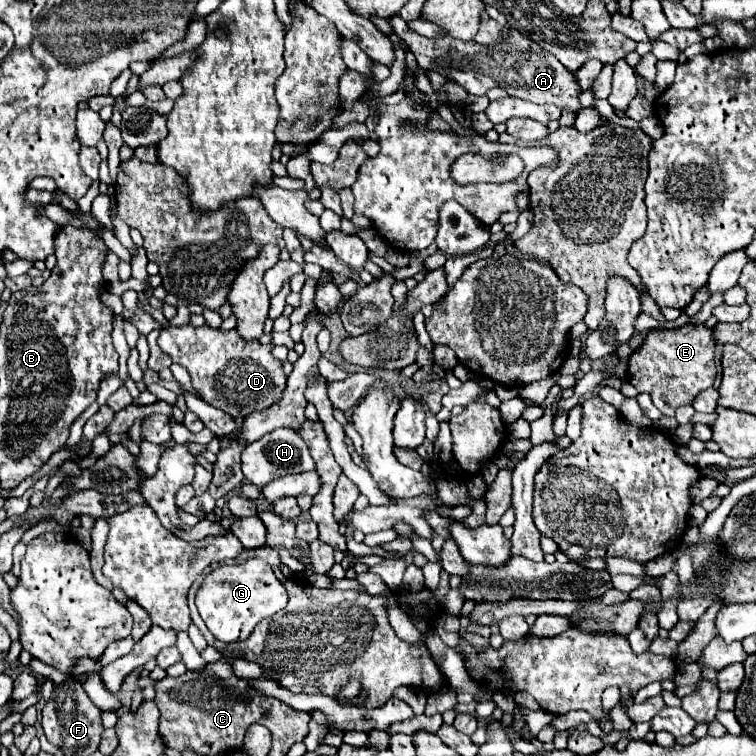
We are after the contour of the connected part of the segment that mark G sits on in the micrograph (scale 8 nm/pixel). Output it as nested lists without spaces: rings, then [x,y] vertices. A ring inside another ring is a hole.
[[[259,558],[215,568],[203,578],[195,598],[195,606],[203,622],[207,624],[209,632],[221,642],[245,640],[257,622],[261,622],[263,618],[271,618],[275,612],[285,608],[285,604],[285,586],[275,578],[271,566]]]

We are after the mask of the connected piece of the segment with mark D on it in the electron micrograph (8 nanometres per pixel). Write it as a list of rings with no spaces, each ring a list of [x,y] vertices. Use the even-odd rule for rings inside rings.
[[[191,324],[169,326],[169,328],[161,328],[161,332],[159,332],[159,346],[161,346],[161,350],[165,354],[171,356],[173,362],[177,362],[177,364],[181,364],[183,368],[189,370],[193,386],[195,386],[195,390],[199,390],[199,394],[203,396],[205,402],[209,402],[215,408],[225,410],[233,418],[249,416],[255,410],[263,410],[263,408],[275,404],[281,398],[283,390],[285,390],[287,376],[283,374],[283,364],[277,358],[273,358],[271,344],[261,346],[257,340],[247,342],[235,330],[221,332],[219,328],[209,328],[209,326],[195,328]]]

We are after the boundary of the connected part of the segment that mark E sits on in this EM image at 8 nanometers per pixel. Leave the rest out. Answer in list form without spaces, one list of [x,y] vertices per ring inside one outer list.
[[[683,324],[671,330],[651,330],[643,344],[629,356],[627,382],[631,382],[639,392],[651,394],[653,404],[665,416],[675,416],[679,406],[691,404],[701,390],[713,386],[717,376],[715,346],[717,342],[713,342],[713,330],[705,324]]]

